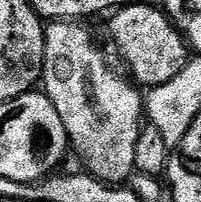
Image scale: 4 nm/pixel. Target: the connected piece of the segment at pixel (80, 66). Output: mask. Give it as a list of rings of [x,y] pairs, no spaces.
[[[54,20],[46,26],[40,86],[52,104],[56,104],[56,112],[60,112],[60,120],[64,120],[73,153],[75,150],[79,160],[86,165],[83,166],[85,173],[107,184],[126,184],[135,173],[136,140],[144,125],[144,98],[129,77],[121,78],[116,71],[110,70],[93,32],[86,26],[89,25],[78,20]]]

